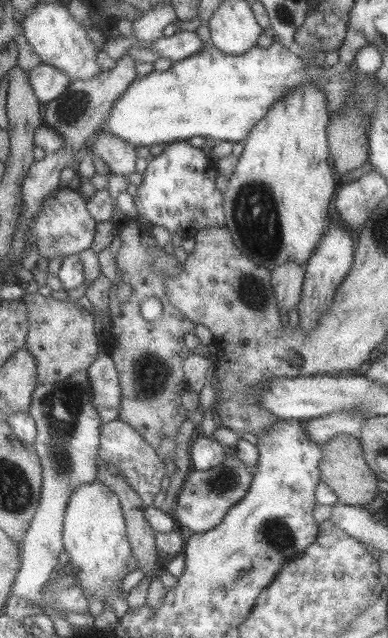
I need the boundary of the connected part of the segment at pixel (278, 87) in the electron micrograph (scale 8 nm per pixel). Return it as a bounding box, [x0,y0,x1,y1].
[96,40,359,146]

